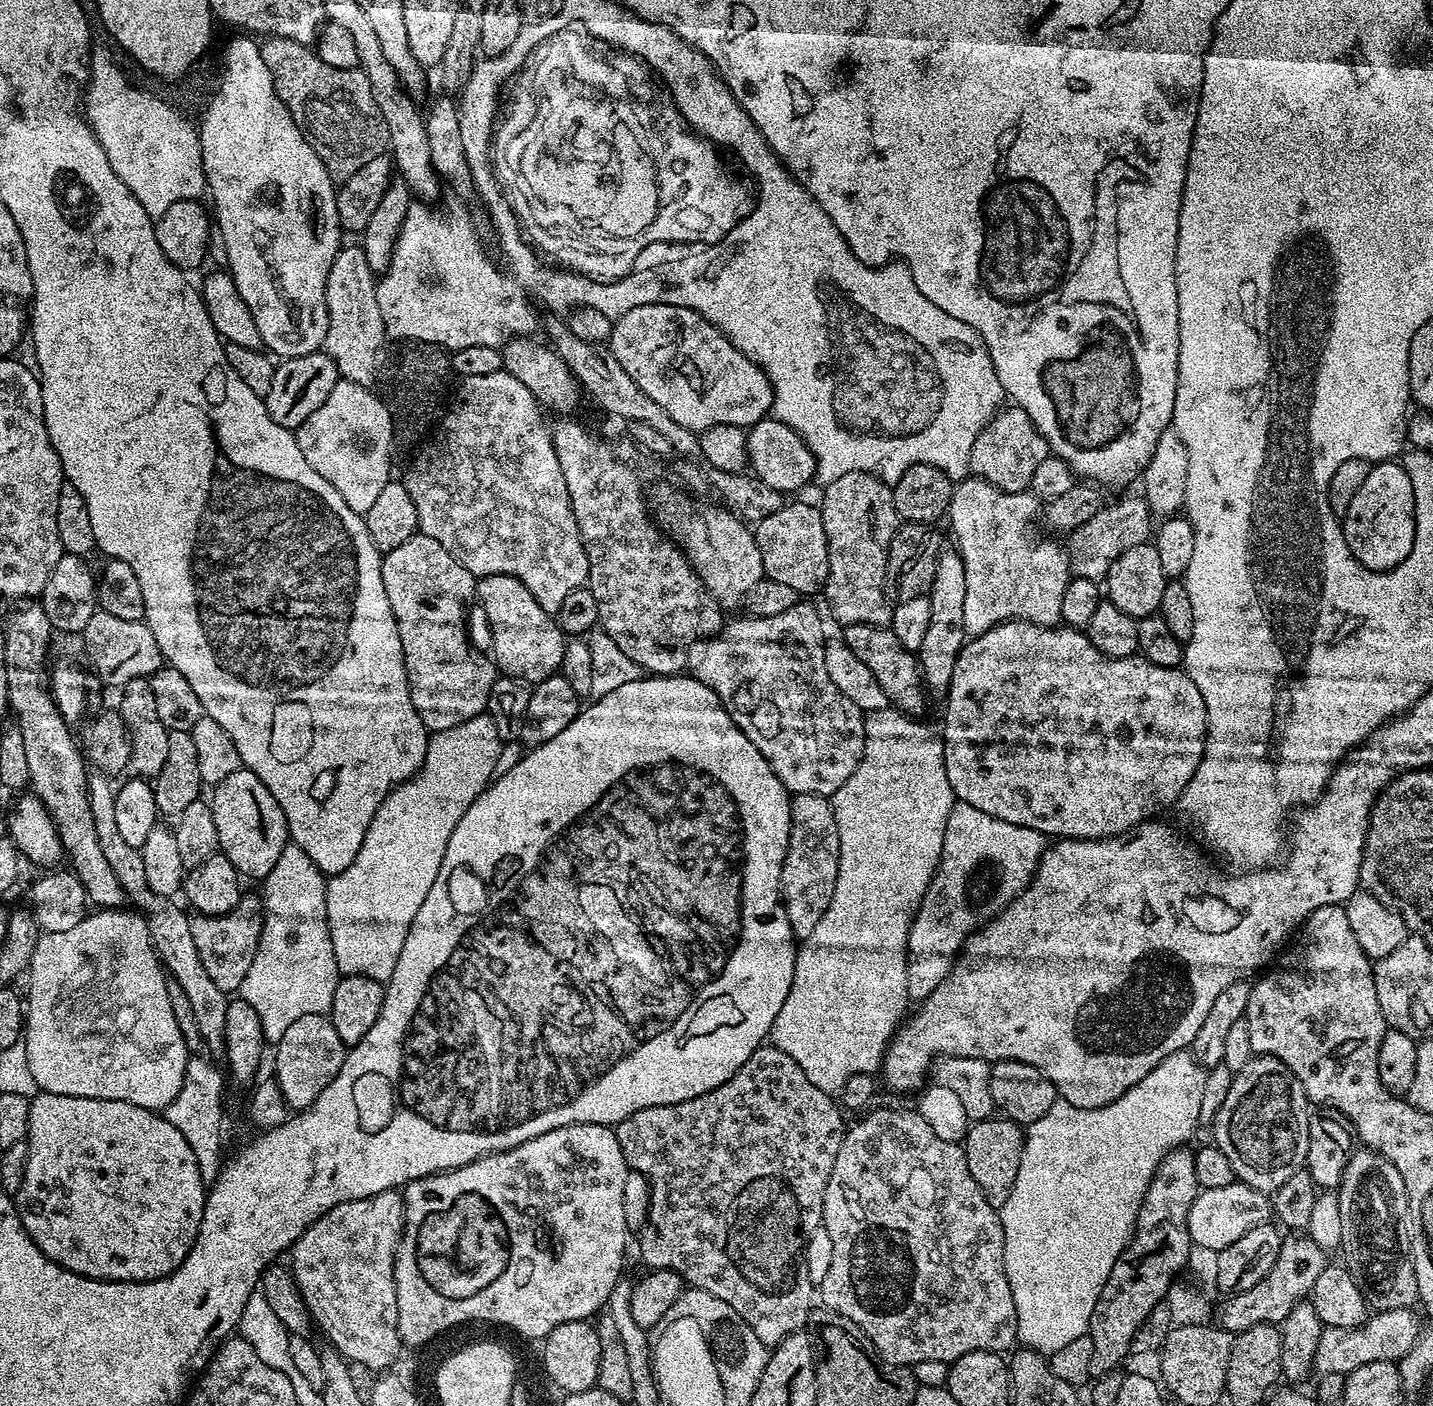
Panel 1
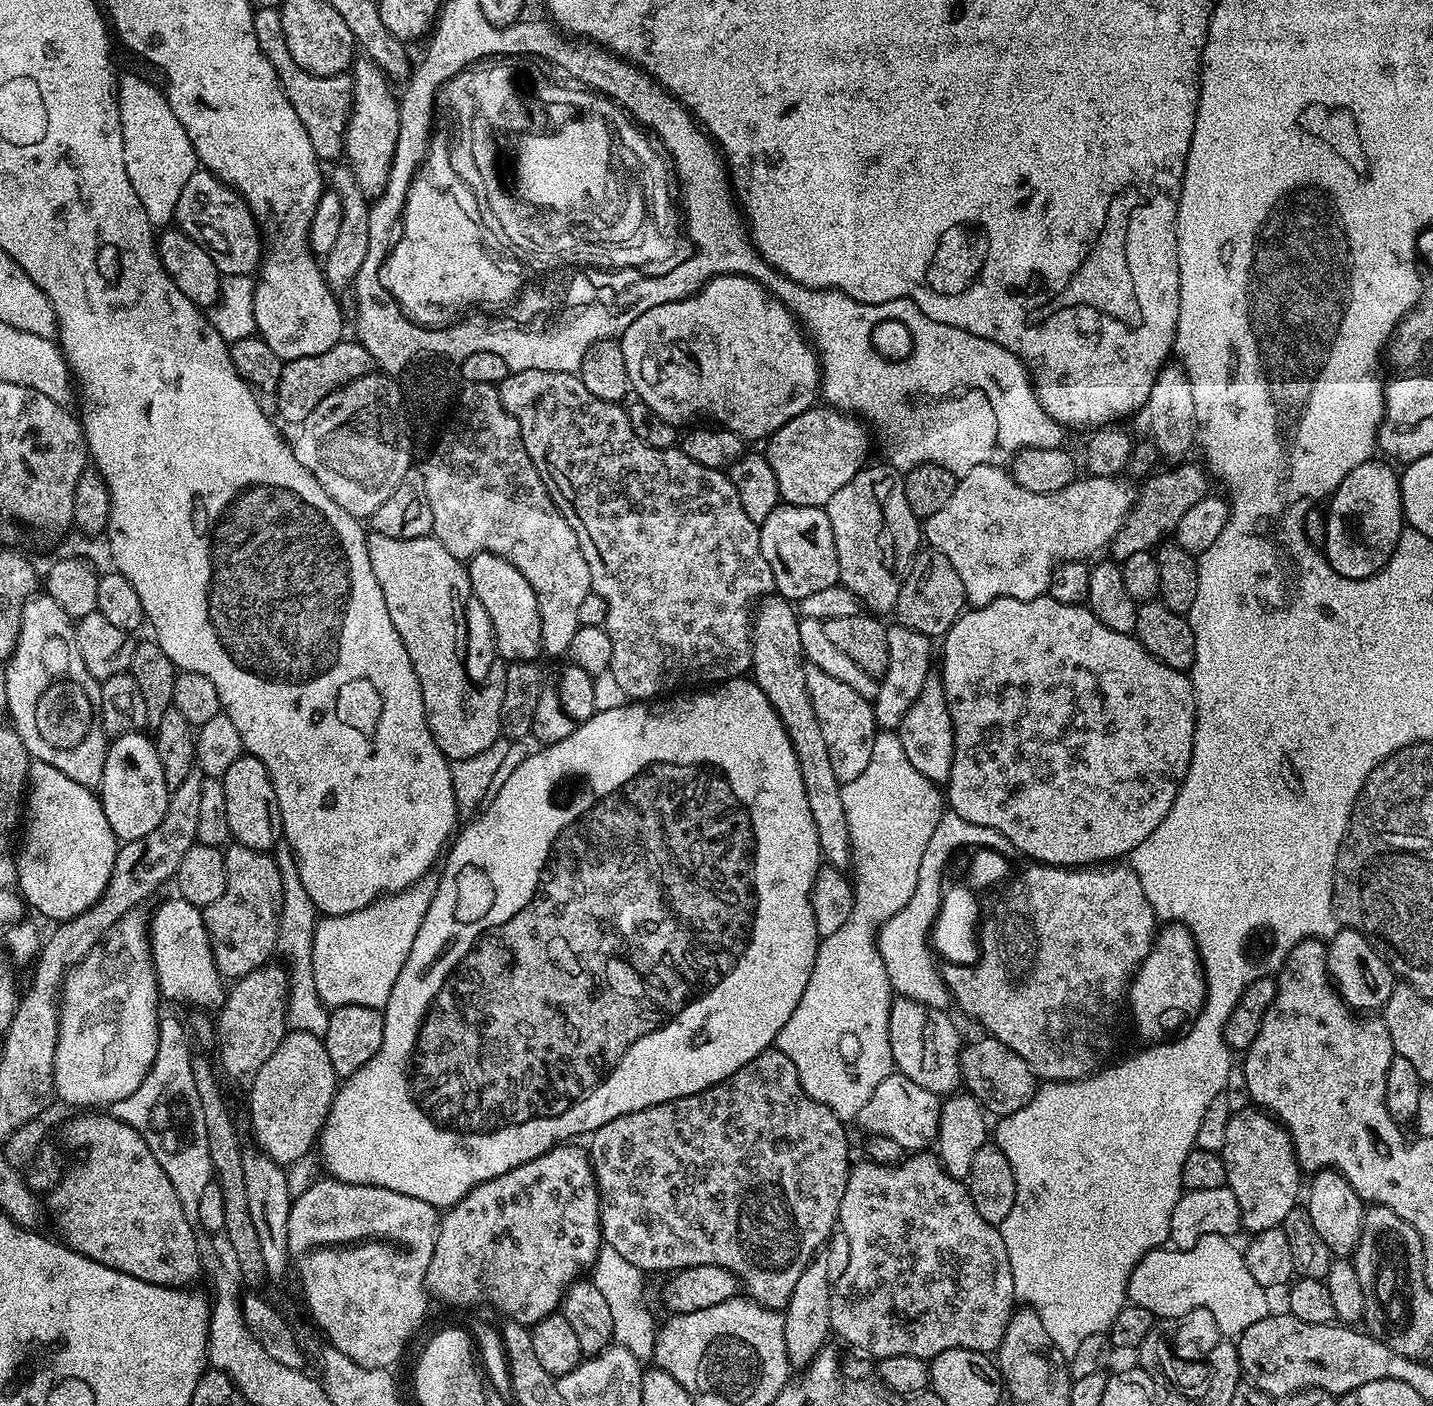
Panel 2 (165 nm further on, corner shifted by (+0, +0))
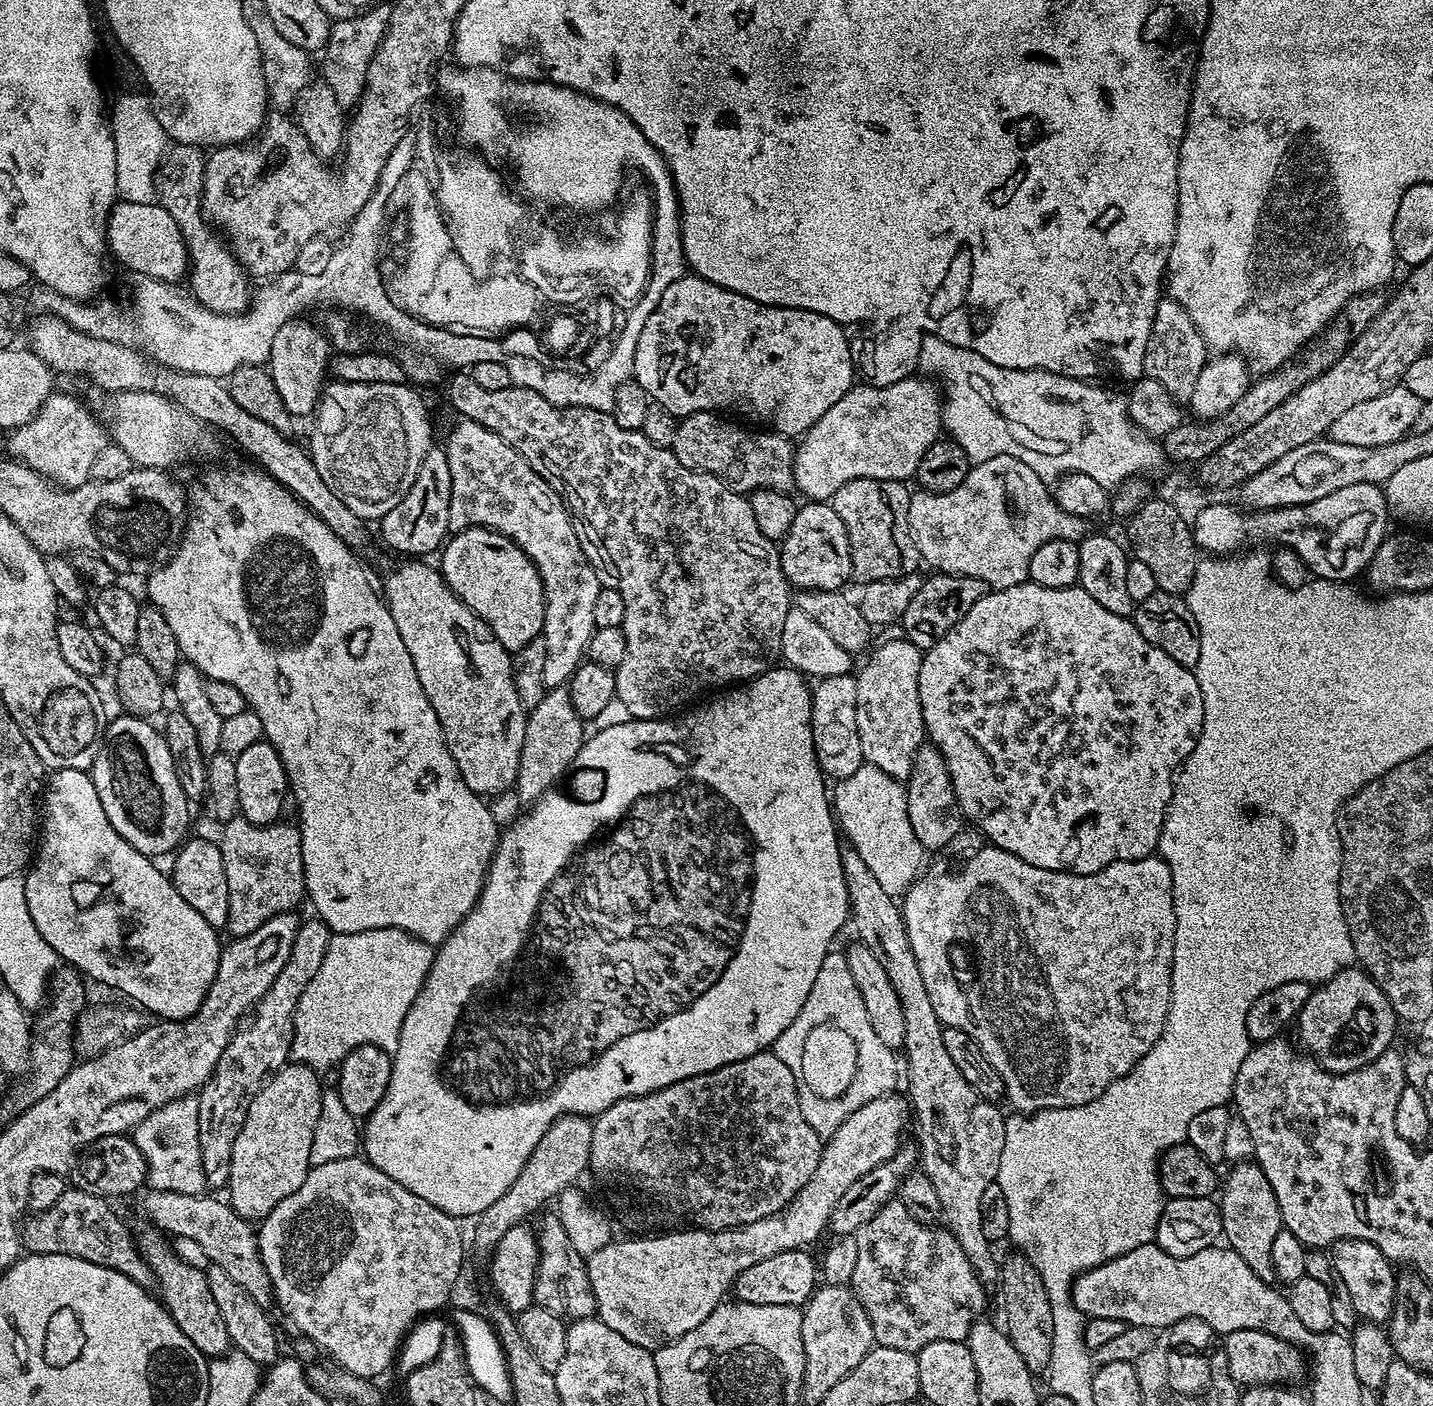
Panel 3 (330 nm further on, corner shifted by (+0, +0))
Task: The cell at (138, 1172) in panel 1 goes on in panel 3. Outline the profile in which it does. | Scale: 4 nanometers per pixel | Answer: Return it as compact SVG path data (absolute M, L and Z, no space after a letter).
M159 1230L148 1231L152 1232L139 1237L140 1253L156 1276L156 1284L160 1288L159 1297L174 1322L178 1322L178 1330L182 1330L182 1334L186 1334L186 1338L190 1338L190 1342L194 1342L194 1346L198 1346L204 1356L215 1358L224 1355L232 1348L232 1339L230 1334L226 1334L226 1322L222 1322L222 1313L218 1311L218 1305L210 1294L210 1282L205 1269L195 1268L177 1259L165 1233Z

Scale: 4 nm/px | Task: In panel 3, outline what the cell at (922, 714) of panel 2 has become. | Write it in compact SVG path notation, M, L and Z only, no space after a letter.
M931 742L921 744L914 754L914 766L906 781L906 810L910 814L914 838L918 838L925 850L947 849L951 840L962 831L960 807L954 794L954 782L950 778L946 758Z

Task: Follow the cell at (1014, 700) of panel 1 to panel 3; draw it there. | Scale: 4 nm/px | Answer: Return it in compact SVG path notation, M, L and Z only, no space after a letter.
M1025 582L1009 588L989 590L982 598L978 598L978 602L974 602L974 606L970 606L970 610L966 610L964 617L938 643L923 653L922 666L918 670L918 702L922 702L922 718L924 719L924 730L927 739L935 744L937 750L946 758L946 766L950 770L950 778L954 782L954 794L958 798L961 817L967 823L969 820L972 823L969 825L991 847L1006 850L1010 854L1022 858L1022 862L1030 862L1030 866L1038 866L1042 870L1054 870L1055 872L1073 872L1083 876L1094 874L1114 862L1146 858L1157 851L1160 835L1162 834L1162 822L1164 821L1164 815L1168 812L1168 804L1172 801L1172 790L1176 783L1177 775L1180 769L1184 767L1188 755L1194 750L1198 738L1204 732L1202 730L1202 722L1204 721L1202 686L1198 686L1198 678L1195 671L1186 666L1178 666L1178 662L1174 662L1174 658L1170 658L1170 654L1166 654L1162 650L1158 650L1158 646L1146 642L1146 638L1142 638L1142 634L1138 630L1135 619L1119 616L1110 610L1105 610L1095 598L1090 598L1090 594L1086 594L1086 590L1079 586L1047 588L1046 586Z

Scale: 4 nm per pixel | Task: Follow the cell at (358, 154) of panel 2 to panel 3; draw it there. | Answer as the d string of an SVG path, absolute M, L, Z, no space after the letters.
M376 4L373 8L357 11L355 16L348 16L345 20L335 21L328 35L328 42L323 49L324 76L323 79L334 90L334 98L346 110L355 109L364 95L364 88L368 84L368 71L372 65L374 54L382 42L388 29L392 4Z

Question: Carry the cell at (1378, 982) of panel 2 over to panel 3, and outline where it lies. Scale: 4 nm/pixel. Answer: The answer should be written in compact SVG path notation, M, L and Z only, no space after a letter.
M1359 966L1343 968L1334 978L1325 980L1311 994L1302 1006L1298 1017L1300 1040L1305 1044L1307 1055L1313 1057L1320 1067L1327 1072L1353 1072L1378 1058L1393 1047L1392 1039L1396 1036L1398 1017L1390 1006L1384 991L1372 981L1371 976Z

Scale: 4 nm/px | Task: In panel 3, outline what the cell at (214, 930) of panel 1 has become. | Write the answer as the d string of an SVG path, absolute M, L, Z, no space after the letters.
M235 816L232 820L223 821L224 828L218 835L222 866L226 866L226 887L230 889L230 914L226 925L233 937L254 934L262 922L270 922L283 912L299 909L300 899L305 899L304 863L302 862L302 842L300 829L295 823L284 824L251 824L244 816Z

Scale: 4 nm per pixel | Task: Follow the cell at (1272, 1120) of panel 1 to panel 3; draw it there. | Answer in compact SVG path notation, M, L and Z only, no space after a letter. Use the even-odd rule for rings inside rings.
M1255 1162L1233 1163L1228 1169L1228 1177L1223 1177L1222 1191L1218 1196L1220 1217L1222 1218L1222 1236L1227 1247L1232 1248L1258 1274L1258 1278L1272 1282L1276 1275L1272 1269L1270 1253L1274 1250L1274 1238L1284 1228L1278 1210L1278 1198L1266 1180L1259 1164ZM1224 1192L1224 1193L1223 1193ZM1228 1239L1228 1240L1227 1240Z

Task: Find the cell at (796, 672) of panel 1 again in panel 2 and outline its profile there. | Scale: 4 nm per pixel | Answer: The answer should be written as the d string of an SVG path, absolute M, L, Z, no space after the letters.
M806 667L806 690L810 690L810 698L814 702L814 714L818 714L818 722L822 725L822 734L826 738L826 750L830 750L830 762L834 762L834 774L841 785L854 782L866 766L870 766L870 754L874 754L874 742L878 725L875 707L862 698L846 682L838 682L838 678L830 678L826 670Z

